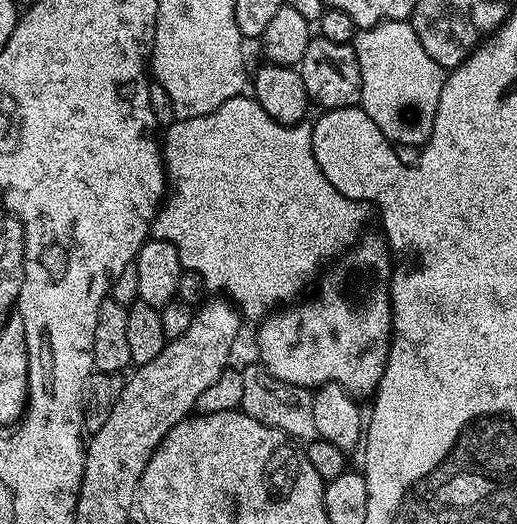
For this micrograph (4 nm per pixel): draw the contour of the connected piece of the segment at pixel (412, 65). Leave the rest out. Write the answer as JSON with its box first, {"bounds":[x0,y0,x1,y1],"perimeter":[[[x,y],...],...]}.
{"bounds":[353,20,445,146],"perimeter":[[[410,20],[382,21],[372,29],[359,29],[355,34],[353,48],[361,71],[361,107],[381,127],[388,141],[396,146],[422,146],[431,140],[433,123],[437,115],[437,103],[445,96],[445,69],[429,57],[414,34]]]}

